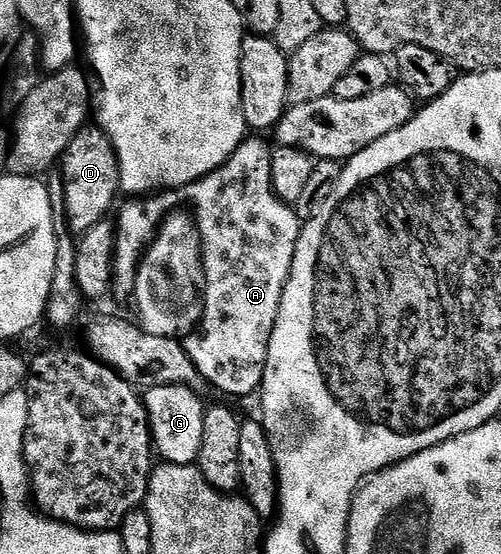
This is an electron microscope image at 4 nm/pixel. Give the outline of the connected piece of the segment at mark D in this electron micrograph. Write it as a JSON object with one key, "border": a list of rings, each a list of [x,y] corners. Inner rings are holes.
{"border":[[[87,125],[73,139],[69,148],[59,160],[59,177],[63,181],[65,201],[65,219],[69,222],[68,230],[74,236],[80,237],[87,233],[99,221],[110,214],[113,202],[119,199],[121,190],[121,170],[115,149],[101,128]]]}

